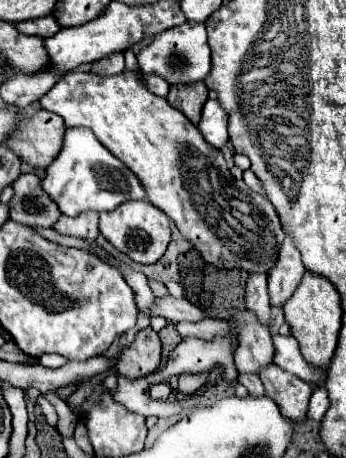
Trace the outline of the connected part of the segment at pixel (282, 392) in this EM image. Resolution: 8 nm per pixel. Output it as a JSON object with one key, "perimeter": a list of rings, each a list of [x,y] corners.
{"perimeter":[[[274,364],[260,372],[260,380],[266,388],[266,394],[280,406],[280,410],[284,410],[286,418],[292,418],[292,422],[298,424],[306,420],[312,386]]]}

